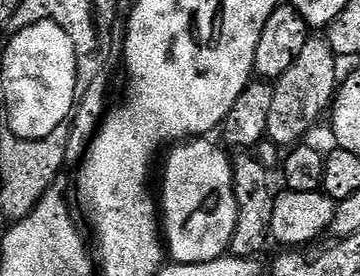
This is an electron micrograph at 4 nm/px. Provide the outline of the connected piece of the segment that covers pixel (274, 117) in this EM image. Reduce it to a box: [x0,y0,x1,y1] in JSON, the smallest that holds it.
[266,38,341,146]

